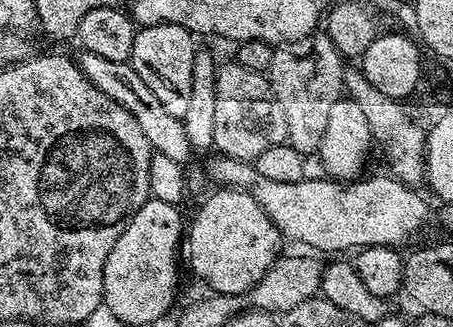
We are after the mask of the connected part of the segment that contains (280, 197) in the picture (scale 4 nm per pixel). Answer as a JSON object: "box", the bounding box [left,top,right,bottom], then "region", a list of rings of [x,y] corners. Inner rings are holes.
{"box":[208,155,428,255],"region":[[[216,155],[213,158],[208,165],[208,173],[217,181],[215,183],[217,186],[244,190],[259,203],[262,211],[266,211],[266,215],[280,232],[281,238],[288,240],[289,237],[300,245],[309,245],[312,248],[309,250],[320,255],[325,255],[324,253],[340,255],[343,254],[340,253],[343,249],[359,251],[367,245],[400,247],[403,246],[403,241],[410,240],[428,221],[428,205],[416,194],[417,190],[403,185],[391,175],[365,176],[363,179],[344,184],[335,179],[323,179],[324,181],[302,179],[298,183],[274,183],[274,179],[266,179],[266,175],[258,175],[255,164],[251,161],[239,161],[223,155]]]}

